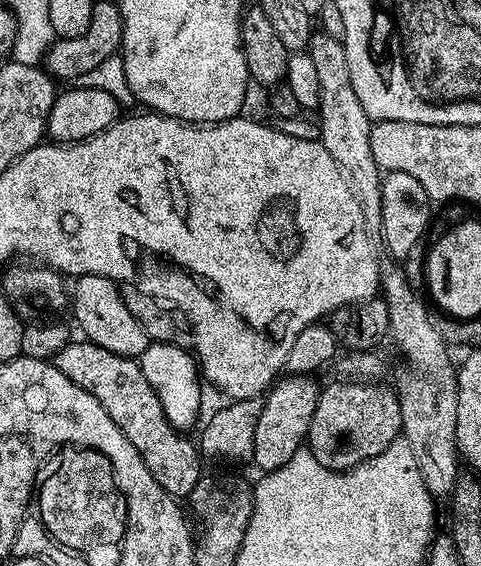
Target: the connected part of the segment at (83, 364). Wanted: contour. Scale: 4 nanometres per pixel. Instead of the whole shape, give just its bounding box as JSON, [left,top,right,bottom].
[57,342,203,498]

